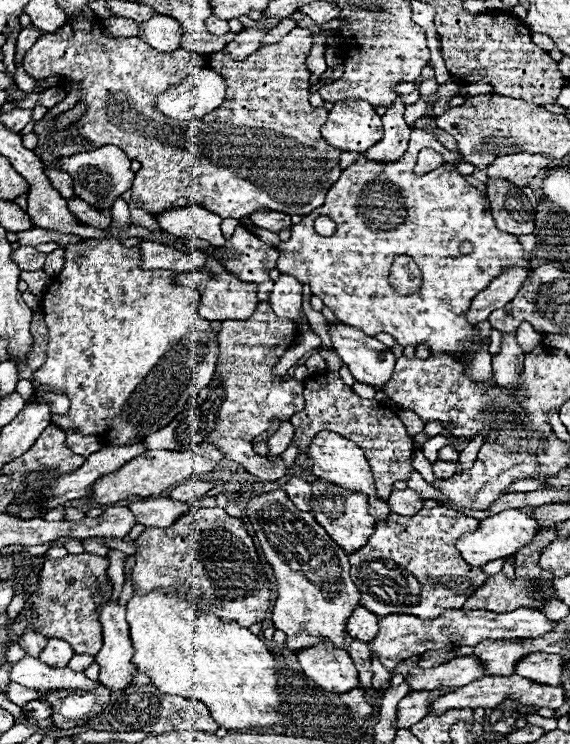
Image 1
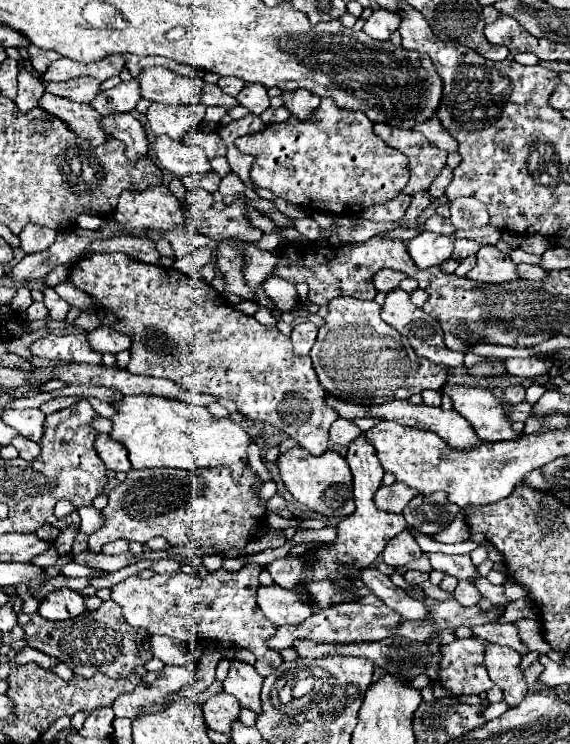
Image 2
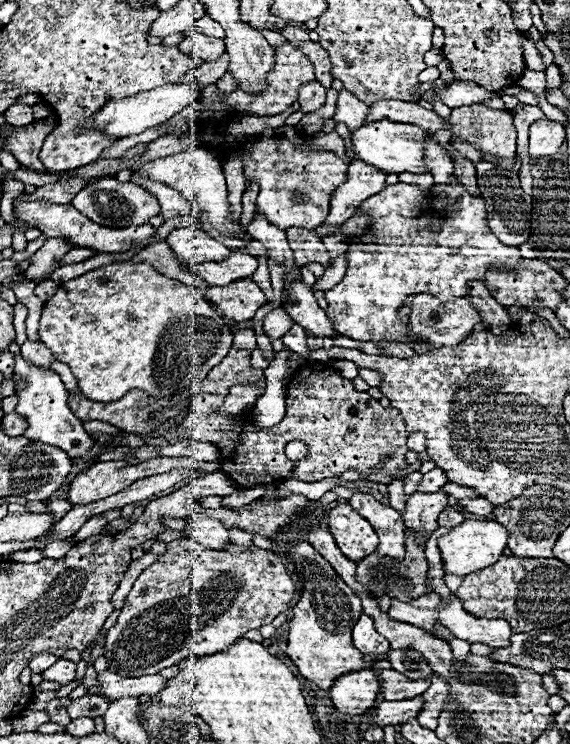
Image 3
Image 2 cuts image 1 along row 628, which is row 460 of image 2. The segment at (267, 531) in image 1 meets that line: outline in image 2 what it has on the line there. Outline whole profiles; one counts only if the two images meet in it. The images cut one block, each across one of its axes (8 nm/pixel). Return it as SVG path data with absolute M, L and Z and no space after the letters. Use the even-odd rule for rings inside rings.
M296 446L282 454L278 458L278 470L280 478L286 486L286 490L304 506L310 510L322 514L322 516L340 516L346 518L354 512L354 500L352 500L352 472L348 468L346 458L340 454L328 450L322 456L312 456L304 448Z

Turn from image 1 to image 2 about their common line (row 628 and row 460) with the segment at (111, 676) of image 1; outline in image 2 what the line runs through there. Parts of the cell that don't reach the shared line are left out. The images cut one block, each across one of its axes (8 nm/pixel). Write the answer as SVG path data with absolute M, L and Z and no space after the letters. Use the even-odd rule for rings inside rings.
M98 434L94 448L96 448L98 456L102 458L102 462L106 464L106 468L110 468L114 472L128 472L132 468L126 448L120 442L112 440L108 434Z

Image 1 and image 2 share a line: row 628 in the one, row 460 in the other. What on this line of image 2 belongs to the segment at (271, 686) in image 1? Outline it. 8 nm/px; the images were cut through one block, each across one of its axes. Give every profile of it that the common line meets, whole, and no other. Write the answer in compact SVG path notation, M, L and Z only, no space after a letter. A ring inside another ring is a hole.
M146 394L124 396L124 400L114 406L118 408L118 414L112 418L114 428L110 436L126 446L134 468L164 466L198 470L226 466L238 480L248 466L248 446L252 444L252 438L240 424L230 418L216 420L204 406Z

